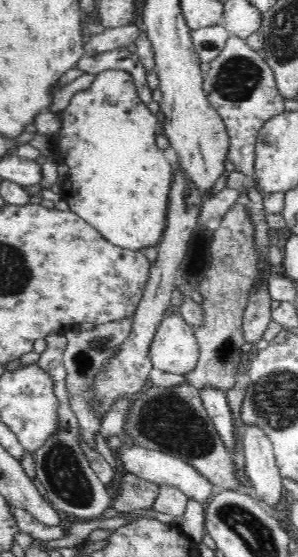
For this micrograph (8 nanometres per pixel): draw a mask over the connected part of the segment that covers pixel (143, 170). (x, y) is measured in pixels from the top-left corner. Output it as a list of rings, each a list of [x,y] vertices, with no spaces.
[[[106,68],[94,74],[92,85],[70,97],[60,112],[60,131],[51,135],[53,158],[71,171],[62,183],[64,204],[110,243],[125,249],[156,247],[162,235],[171,166],[155,142],[156,127],[160,125],[159,113],[142,102],[132,76],[127,71]]]

